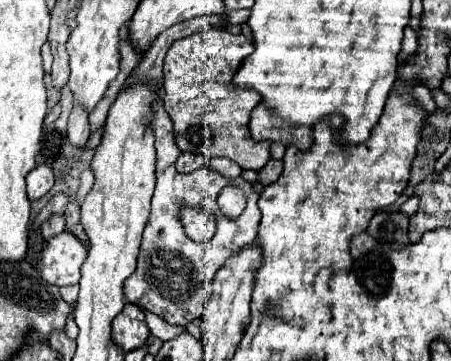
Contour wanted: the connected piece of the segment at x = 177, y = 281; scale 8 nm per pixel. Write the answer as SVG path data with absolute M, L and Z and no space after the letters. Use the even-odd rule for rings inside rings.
M161 100L155 102L153 110L155 110L153 128L155 128L155 150L157 150L157 186L153 194L151 216L143 232L137 270L131 274L131 278L127 278L123 286L123 294L127 302L137 304L161 316L165 322L185 326L187 322L203 316L203 310L207 308L207 296L201 296L201 292L213 282L219 266L223 266L223 262L231 254L237 254L239 250L243 250L243 246L253 244L257 226L261 220L261 212L257 208L259 194L241 176L229 180L213 172L209 166L199 168L195 174L179 174L175 170L179 148L173 140L173 122L167 116L165 108L161 106ZM225 186L237 186L247 196L247 208L243 216L235 220L225 218L217 208L217 194ZM185 206L209 210L217 218L217 232L209 242L195 242L185 234L185 228L181 222L181 210Z

